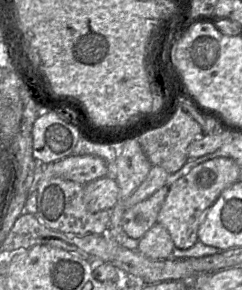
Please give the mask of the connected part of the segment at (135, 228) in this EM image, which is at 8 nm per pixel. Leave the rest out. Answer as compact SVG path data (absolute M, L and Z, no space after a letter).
M165 184L149 198L124 211L121 218L121 228L129 237L139 240L157 223L158 214L169 187Z

